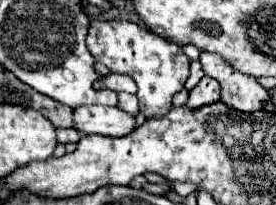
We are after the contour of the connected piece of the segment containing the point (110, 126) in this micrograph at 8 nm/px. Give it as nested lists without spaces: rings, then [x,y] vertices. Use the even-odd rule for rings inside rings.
[[[81,106],[73,112],[75,128],[81,134],[101,134],[111,138],[127,136],[137,128],[135,118],[121,108],[109,106]]]

